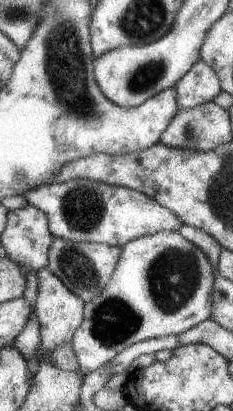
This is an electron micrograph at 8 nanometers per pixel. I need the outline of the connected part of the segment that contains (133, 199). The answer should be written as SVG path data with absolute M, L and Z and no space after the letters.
M71 178L35 187L22 195L47 218L49 233L69 242L93 242L121 247L147 234L158 231L178 231L181 220L141 192L121 186L112 186L93 180Z

